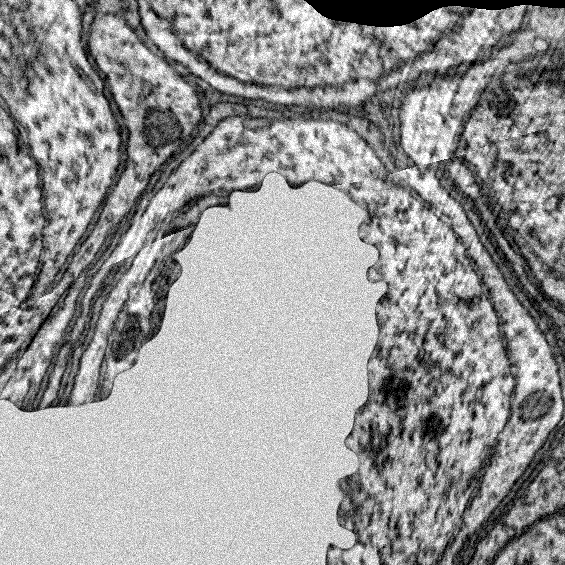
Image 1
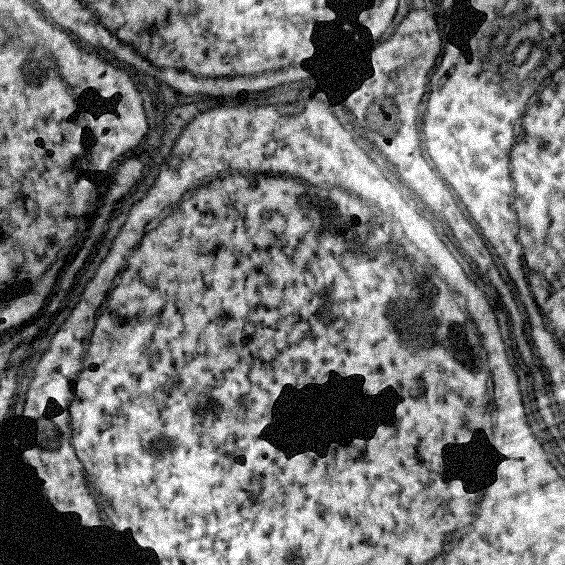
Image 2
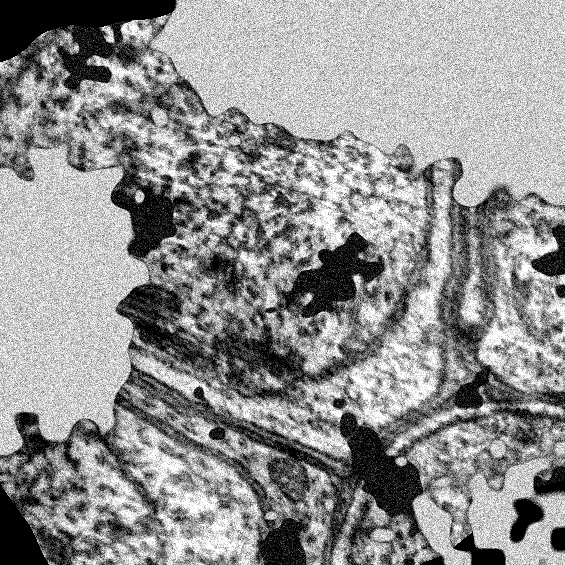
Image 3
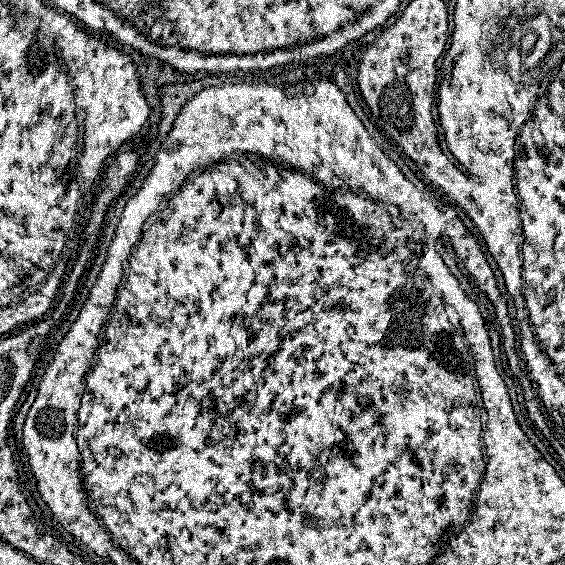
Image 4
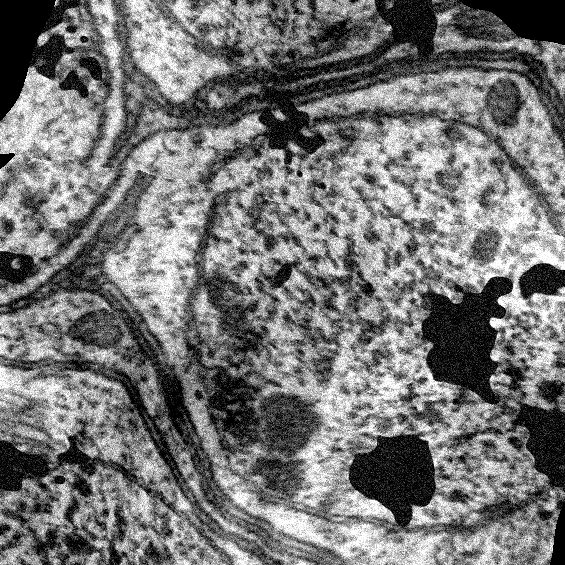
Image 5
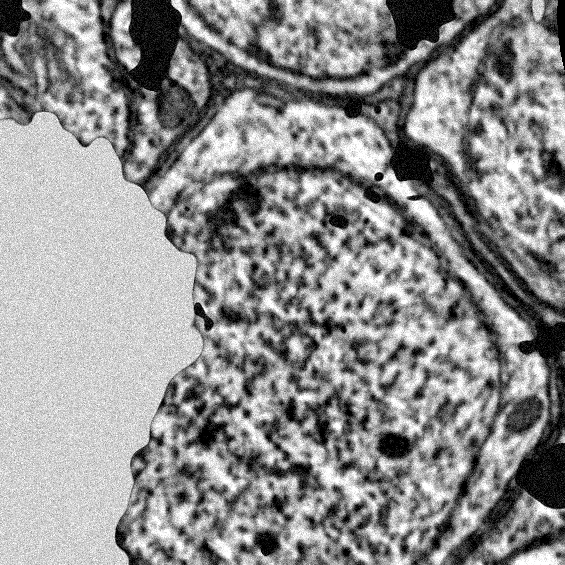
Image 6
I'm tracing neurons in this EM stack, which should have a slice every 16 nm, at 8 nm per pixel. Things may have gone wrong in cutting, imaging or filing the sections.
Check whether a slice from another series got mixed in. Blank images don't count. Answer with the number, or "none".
none

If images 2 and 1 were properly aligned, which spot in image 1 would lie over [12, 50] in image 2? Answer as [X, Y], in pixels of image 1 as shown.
[524, 88]

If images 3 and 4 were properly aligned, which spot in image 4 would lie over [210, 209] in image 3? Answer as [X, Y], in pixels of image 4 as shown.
[303, 355]

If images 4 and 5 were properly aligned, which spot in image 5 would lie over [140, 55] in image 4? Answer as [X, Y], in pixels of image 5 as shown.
[126, 70]

